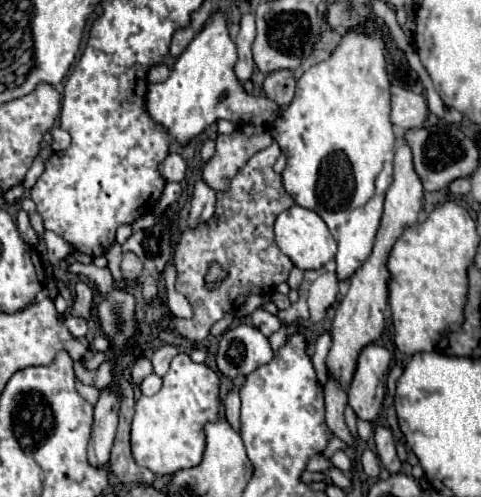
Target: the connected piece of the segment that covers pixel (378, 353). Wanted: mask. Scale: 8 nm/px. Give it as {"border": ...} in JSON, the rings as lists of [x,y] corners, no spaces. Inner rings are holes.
{"border":[[[367,345],[357,361],[357,371],[347,389],[349,407],[363,421],[377,423],[385,395],[385,375],[391,353],[379,345]]]}

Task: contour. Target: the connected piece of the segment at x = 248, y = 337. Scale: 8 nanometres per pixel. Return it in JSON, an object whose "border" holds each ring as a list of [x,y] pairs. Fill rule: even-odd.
{"border":[[[239,323],[223,333],[217,351],[217,367],[223,375],[245,377],[273,359],[269,339],[253,325]]]}

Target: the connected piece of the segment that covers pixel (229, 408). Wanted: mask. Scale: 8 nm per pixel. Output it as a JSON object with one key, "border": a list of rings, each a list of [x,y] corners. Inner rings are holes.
{"border":[[[229,391],[223,405],[225,405],[225,419],[229,421],[229,425],[235,431],[241,431],[241,423],[239,423],[239,393]]]}

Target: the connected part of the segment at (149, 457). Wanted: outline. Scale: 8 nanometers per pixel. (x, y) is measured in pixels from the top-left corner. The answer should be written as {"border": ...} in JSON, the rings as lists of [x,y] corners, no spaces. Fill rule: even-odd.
{"border":[[[179,353],[163,377],[163,389],[153,397],[141,395],[135,405],[131,425],[133,459],[155,475],[173,475],[199,465],[205,451],[203,427],[215,421],[219,411],[219,375],[209,365],[195,363],[187,353]]]}

